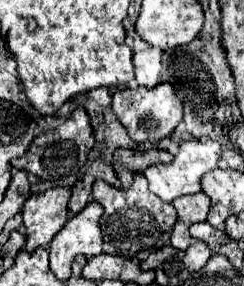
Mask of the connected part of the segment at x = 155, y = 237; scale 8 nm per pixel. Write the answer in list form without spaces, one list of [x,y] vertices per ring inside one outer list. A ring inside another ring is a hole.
[[[143,173],[135,177],[129,189],[117,189],[117,187],[107,185],[105,181],[95,181],[93,201],[97,201],[105,209],[101,217],[103,253],[119,255],[129,261],[141,263],[151,253],[155,253],[157,249],[169,243],[171,229],[177,221],[177,211],[173,205],[167,205],[159,197],[153,197],[153,193],[149,193]]]

